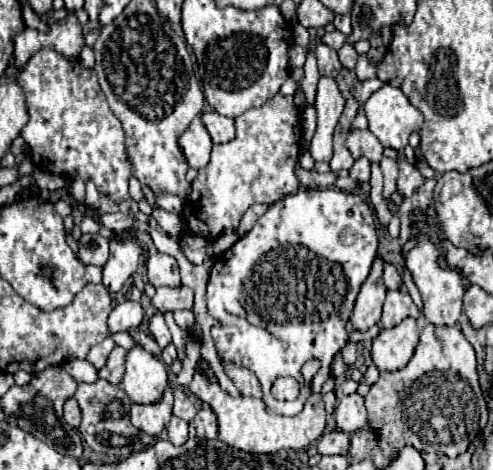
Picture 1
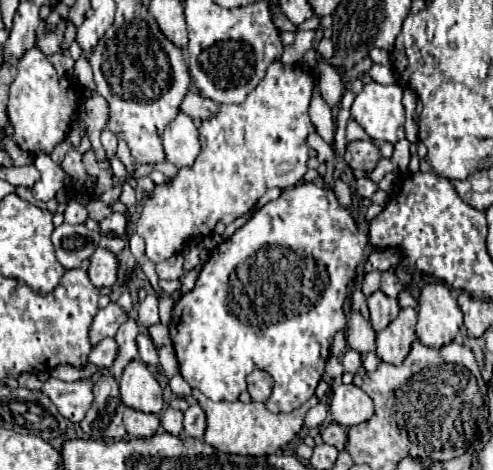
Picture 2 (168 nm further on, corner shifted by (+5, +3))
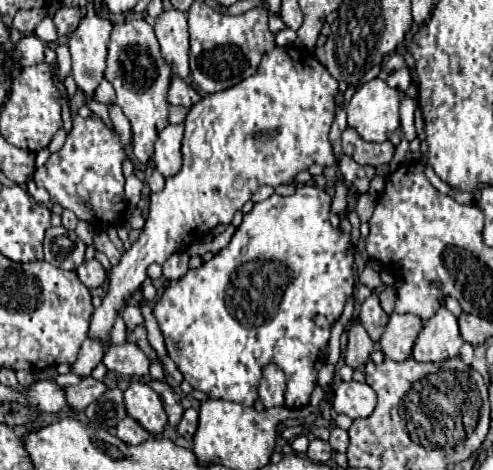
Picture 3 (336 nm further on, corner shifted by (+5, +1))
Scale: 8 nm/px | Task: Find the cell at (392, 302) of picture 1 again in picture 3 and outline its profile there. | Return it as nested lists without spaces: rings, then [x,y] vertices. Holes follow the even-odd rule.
[[[370,294],[370,296],[362,302],[358,320],[360,320],[360,324],[366,328],[366,332],[370,334],[370,338],[372,338],[374,342],[378,342],[380,336],[382,336],[382,332],[384,332],[384,328],[386,328],[386,324],[388,324],[388,314],[382,310],[376,294]]]

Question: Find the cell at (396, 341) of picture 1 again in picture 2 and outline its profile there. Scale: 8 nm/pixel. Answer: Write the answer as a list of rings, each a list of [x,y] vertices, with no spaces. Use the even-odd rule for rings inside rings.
[[[402,308],[398,318],[392,320],[382,332],[376,334],[376,356],[388,364],[402,364],[416,340],[416,310]]]

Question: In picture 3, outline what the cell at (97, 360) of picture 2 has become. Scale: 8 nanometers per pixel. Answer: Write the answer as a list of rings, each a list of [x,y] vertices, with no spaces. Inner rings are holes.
[[[122,344],[122,346],[110,346],[104,354],[104,366],[110,372],[116,372],[120,376],[130,378],[144,378],[148,376],[148,358],[136,344]]]

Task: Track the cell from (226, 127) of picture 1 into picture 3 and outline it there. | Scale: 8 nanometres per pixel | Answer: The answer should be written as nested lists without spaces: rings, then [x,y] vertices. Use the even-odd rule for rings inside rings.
[[[172,76],[172,84],[170,84],[170,88],[168,88],[168,102],[170,102],[170,104],[190,108],[190,106],[196,104],[198,100],[200,100],[200,94],[198,94],[192,86],[188,86],[182,78]]]

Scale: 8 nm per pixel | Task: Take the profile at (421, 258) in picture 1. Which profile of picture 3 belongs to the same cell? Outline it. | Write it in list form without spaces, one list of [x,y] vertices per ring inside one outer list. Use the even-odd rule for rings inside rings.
[[[442,306],[434,318],[424,322],[424,328],[416,338],[412,356],[418,362],[442,362],[458,356],[462,344],[464,340],[458,332],[456,316]]]

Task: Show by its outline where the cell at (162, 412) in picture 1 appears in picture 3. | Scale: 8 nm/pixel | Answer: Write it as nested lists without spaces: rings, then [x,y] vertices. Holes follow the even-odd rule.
[[[126,416],[126,418],[118,424],[116,430],[118,430],[116,436],[118,436],[120,440],[124,440],[126,444],[142,444],[142,442],[146,442],[146,440],[150,438],[150,434],[148,434],[134,418],[130,418],[130,416]]]

